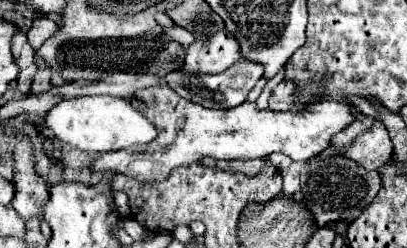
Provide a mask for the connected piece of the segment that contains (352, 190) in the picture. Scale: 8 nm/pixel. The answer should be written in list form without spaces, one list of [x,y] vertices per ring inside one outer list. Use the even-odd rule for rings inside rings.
[[[340,155],[326,157],[324,161],[310,159],[302,173],[302,193],[304,193],[304,205],[314,215],[316,227],[324,227],[326,223],[334,221],[352,221],[370,205],[370,201],[376,197],[376,193],[382,187],[382,179],[378,171],[368,171],[366,167],[358,165],[356,161]]]

